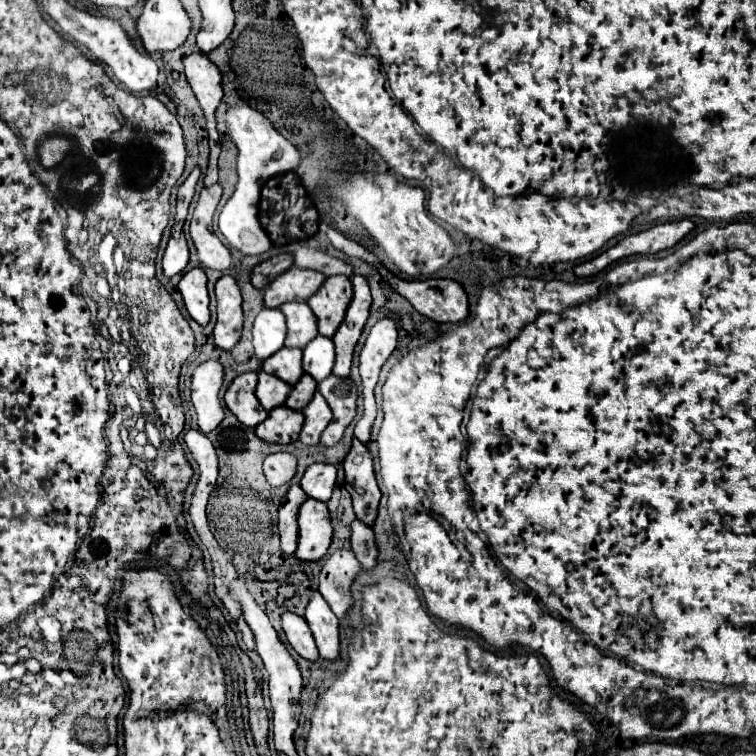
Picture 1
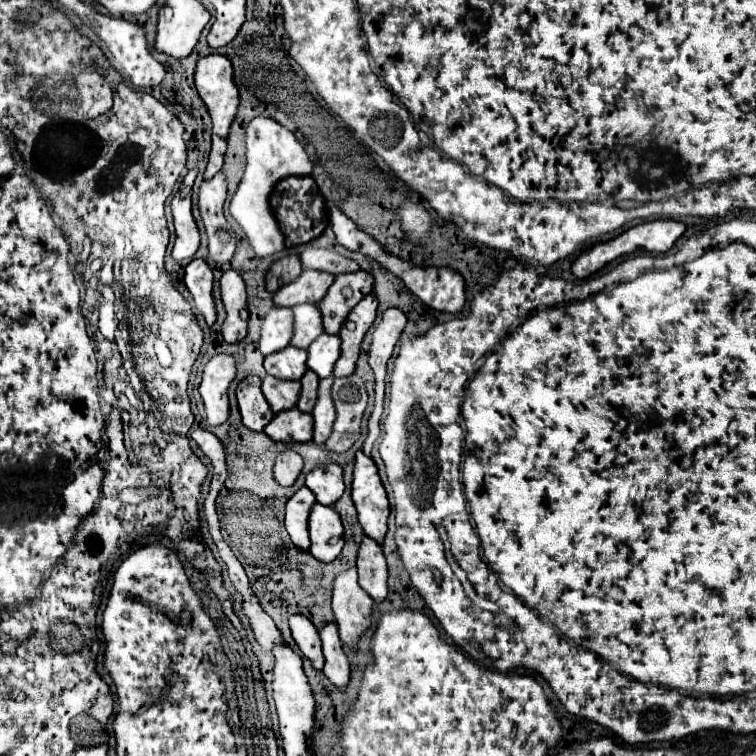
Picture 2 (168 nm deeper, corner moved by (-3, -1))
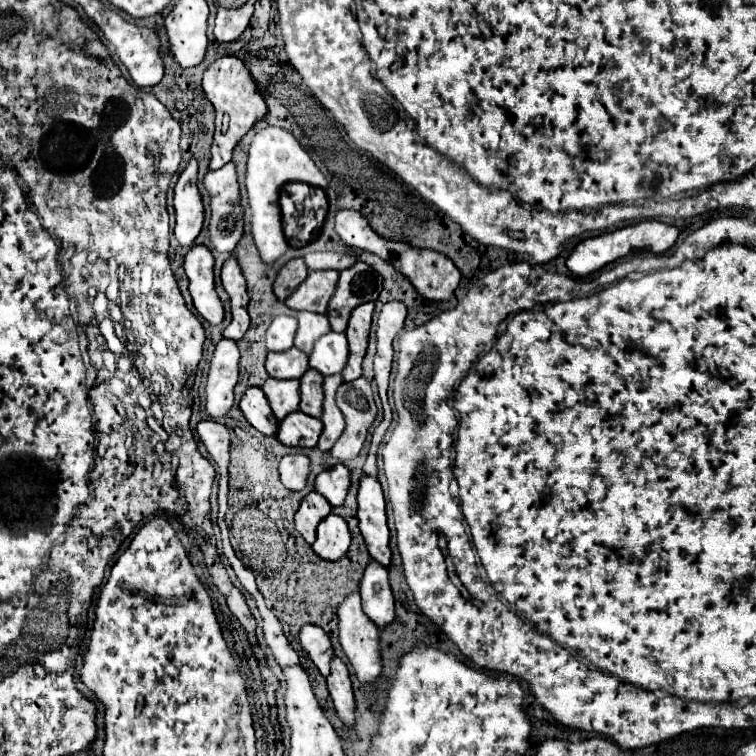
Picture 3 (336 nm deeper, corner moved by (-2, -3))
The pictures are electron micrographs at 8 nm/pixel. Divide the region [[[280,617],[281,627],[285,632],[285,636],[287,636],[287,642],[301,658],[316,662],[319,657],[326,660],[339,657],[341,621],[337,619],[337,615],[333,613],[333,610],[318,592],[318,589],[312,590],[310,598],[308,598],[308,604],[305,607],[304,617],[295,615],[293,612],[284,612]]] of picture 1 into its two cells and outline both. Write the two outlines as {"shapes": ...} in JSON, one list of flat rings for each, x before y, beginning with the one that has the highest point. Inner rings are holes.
{"shapes":[[[313,589,305,607,305,620,311,629,320,657,333,660,339,657,340,620,324,600,318,589]],[[284,612,280,617,281,627,291,648,301,658,316,662,320,654,305,617,295,615,293,612]]]}

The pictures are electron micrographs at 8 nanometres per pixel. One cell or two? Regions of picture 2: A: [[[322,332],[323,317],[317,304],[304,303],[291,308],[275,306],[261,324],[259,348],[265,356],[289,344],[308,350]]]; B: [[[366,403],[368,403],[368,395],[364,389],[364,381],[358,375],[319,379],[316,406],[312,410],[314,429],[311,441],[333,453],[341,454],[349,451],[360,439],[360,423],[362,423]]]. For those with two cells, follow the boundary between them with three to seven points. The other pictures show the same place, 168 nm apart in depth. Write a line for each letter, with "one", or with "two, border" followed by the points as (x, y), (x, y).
A: two, border (291, 308), (293, 315), (291, 343)
B: two, border (335, 378), (330, 390), (335, 417), (332, 430), (322, 446)

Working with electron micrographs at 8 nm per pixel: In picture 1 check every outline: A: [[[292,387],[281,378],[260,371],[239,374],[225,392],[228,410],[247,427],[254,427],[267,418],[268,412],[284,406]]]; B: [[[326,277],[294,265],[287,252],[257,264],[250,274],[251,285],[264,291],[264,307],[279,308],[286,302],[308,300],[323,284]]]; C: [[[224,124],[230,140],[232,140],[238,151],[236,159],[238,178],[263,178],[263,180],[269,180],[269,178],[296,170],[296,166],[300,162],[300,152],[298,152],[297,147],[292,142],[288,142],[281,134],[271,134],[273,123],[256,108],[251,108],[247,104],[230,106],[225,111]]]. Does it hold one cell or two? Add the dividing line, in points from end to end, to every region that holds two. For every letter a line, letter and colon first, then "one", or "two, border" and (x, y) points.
A: two, border (258, 371), (254, 393), (259, 404), (267, 412)
B: two, border (293, 265), (278, 275), (264, 290)
C: one

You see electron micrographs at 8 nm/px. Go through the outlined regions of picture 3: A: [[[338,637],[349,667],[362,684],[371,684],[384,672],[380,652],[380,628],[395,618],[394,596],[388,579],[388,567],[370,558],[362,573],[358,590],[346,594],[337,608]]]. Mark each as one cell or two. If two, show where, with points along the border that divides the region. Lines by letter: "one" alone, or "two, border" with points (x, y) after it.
A: two, border (358, 589), (361, 608), (379, 628)

